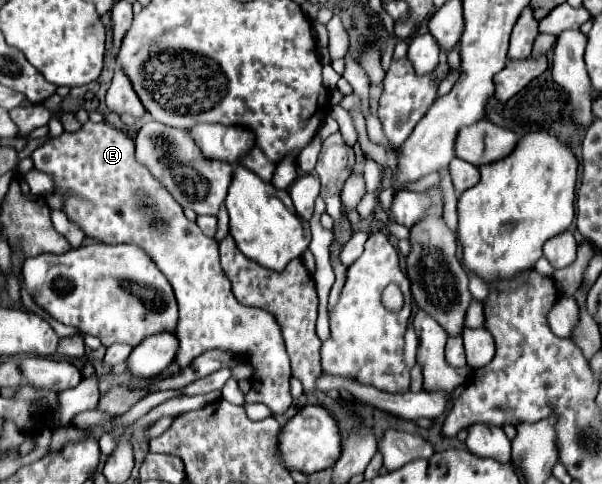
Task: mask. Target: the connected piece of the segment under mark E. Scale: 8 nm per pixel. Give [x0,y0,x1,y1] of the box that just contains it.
[33,121,293,417]

